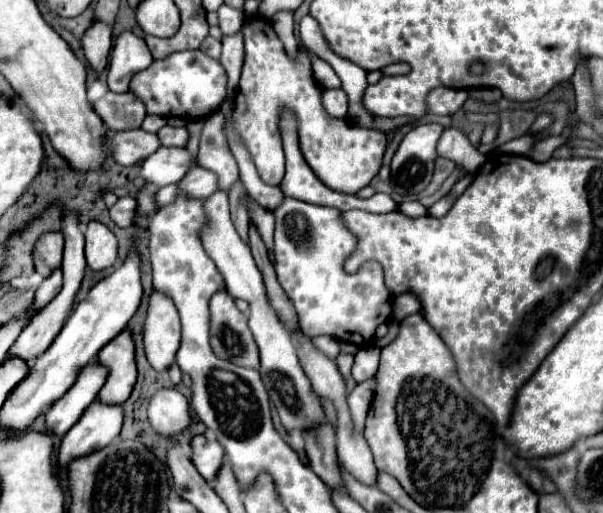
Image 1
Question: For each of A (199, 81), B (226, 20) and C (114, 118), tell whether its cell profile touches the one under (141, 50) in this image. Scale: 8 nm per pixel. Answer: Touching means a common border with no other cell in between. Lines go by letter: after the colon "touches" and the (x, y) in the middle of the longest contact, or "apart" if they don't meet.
A: touches (139, 72)
B: apart
C: touches (121, 93)

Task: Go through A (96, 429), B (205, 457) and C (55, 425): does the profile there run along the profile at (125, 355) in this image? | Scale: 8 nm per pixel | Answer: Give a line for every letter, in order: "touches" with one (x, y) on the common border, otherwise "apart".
A: touches (109, 403)
B: apart
C: touches (105, 379)

